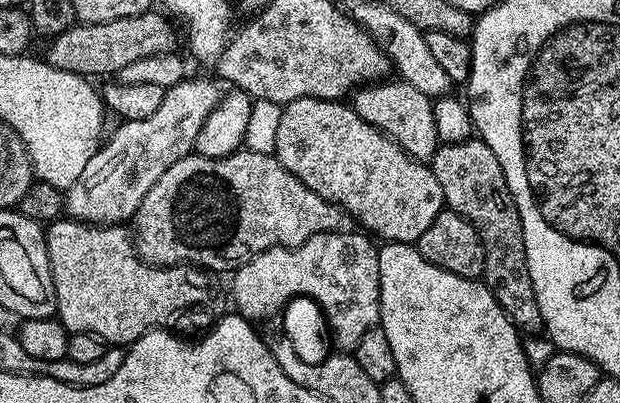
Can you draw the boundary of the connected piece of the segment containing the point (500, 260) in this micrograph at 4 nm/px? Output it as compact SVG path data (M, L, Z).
M479 137L462 143L441 143L433 154L431 166L435 173L435 181L439 181L439 189L443 189L445 207L459 213L479 233L485 250L485 273L483 282L489 288L495 301L507 313L507 317L521 333L537 333L544 328L543 313L539 313L539 301L535 297L535 289L531 281L531 273L527 265L527 249L523 241L523 221L519 217L519 209L513 200L511 189L503 177L503 165L499 165L499 157L491 153L491 149Z

